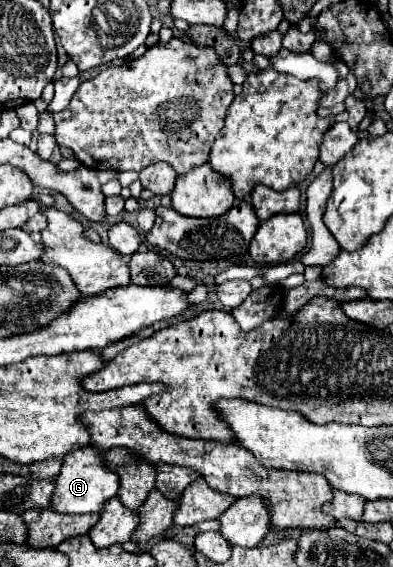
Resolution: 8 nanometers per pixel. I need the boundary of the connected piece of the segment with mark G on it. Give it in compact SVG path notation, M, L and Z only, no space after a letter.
M90 445L80 447L62 459L62 471L54 479L54 485L50 509L56 513L98 513L98 509L118 493L118 477L114 477L110 469L102 469L102 453L94 453Z

